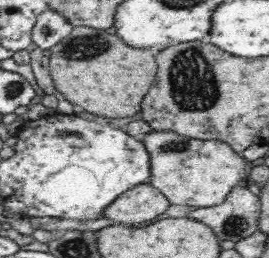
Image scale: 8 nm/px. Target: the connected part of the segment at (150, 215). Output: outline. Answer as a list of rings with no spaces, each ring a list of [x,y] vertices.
[[[149,182],[138,185],[132,190],[124,192],[110,204],[104,212],[108,220],[124,222],[124,224],[142,224],[152,222],[160,214],[168,210],[168,200],[162,196]]]

